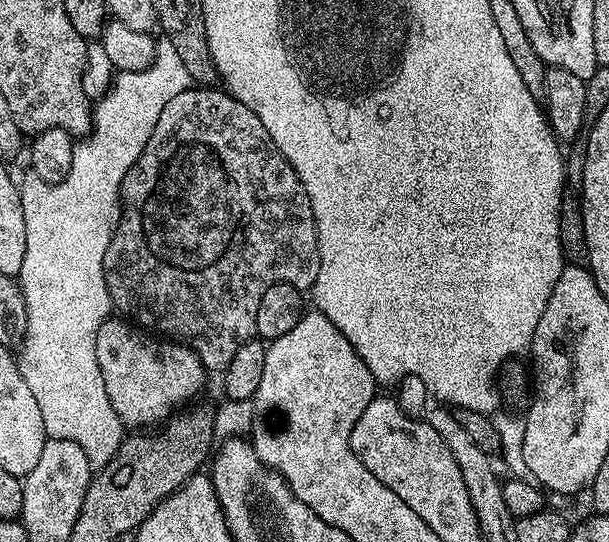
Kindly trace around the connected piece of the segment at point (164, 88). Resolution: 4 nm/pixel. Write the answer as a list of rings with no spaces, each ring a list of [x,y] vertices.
[[[160,37],[155,43],[155,60],[151,65],[138,70],[137,72],[119,72],[114,75],[111,83],[111,89],[98,99],[93,106],[93,129],[90,134],[82,140],[75,142],[75,151],[73,152],[73,164],[65,176],[65,180],[58,184],[48,184],[45,180],[38,178],[35,173],[27,172],[23,182],[19,186],[19,195],[21,196],[21,208],[25,216],[25,260],[21,260],[21,272],[17,275],[19,287],[23,290],[25,296],[25,312],[27,313],[27,327],[23,333],[23,341],[17,350],[17,361],[21,376],[25,376],[25,384],[33,391],[33,397],[37,400],[37,405],[41,407],[41,420],[45,420],[45,432],[48,438],[57,440],[73,440],[73,444],[81,444],[85,450],[85,456],[89,458],[89,464],[92,468],[100,468],[109,464],[114,459],[119,445],[122,444],[125,437],[125,427],[123,421],[113,412],[113,404],[109,404],[109,392],[105,392],[105,380],[101,380],[101,368],[97,368],[97,332],[101,324],[106,322],[112,313],[113,307],[109,288],[105,284],[105,252],[109,252],[111,237],[115,235],[115,229],[119,227],[121,217],[121,199],[119,193],[123,187],[125,176],[133,168],[133,164],[141,156],[153,128],[157,128],[157,119],[161,117],[161,108],[173,100],[181,92],[192,89],[193,83],[189,72],[185,68],[185,63],[181,61],[178,52],[173,49],[173,44],[168,38]]]

